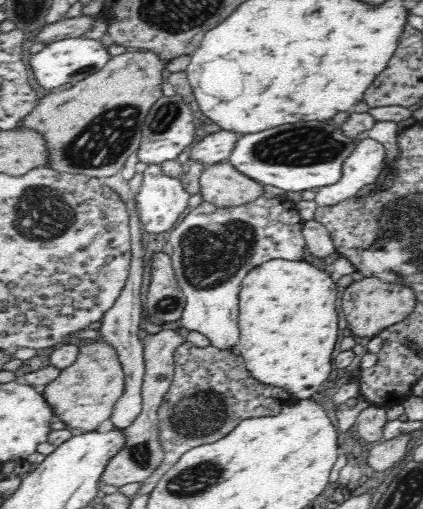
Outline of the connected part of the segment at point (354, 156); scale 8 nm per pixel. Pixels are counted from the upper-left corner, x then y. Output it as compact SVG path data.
M365 138L359 141L342 165L342 176L337 183L319 188L314 201L318 206L337 205L353 198L357 191L369 183L375 183L384 169L386 149L382 143Z

